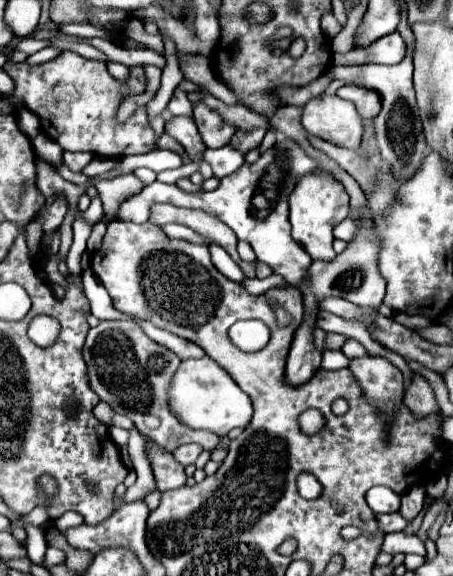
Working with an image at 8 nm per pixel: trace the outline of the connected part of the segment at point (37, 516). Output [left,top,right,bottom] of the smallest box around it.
[21,503,49,525]

